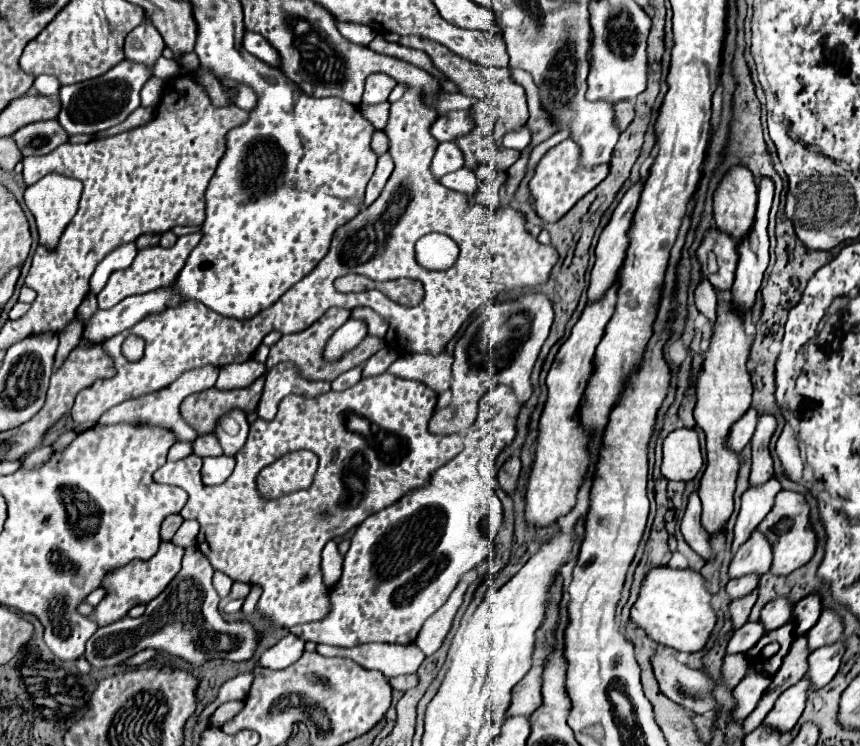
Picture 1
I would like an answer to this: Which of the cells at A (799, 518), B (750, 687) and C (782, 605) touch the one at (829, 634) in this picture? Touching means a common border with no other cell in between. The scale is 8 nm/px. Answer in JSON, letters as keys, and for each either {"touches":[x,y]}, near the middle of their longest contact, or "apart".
{"A":"apart","B":"apart","C":"apart"}

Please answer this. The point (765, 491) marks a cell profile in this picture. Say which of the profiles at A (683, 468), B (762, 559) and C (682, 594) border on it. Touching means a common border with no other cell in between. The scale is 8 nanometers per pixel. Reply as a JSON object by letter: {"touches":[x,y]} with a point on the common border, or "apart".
{"A":"apart","B":{"touches":[744,543]},"C":"apart"}

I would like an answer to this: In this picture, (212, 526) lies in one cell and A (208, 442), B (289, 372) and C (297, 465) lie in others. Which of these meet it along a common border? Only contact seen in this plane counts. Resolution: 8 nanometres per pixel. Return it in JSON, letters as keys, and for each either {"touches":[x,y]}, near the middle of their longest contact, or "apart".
{"A":{"touches":[197,455]},"B":{"touches":[290,395]},"C":{"touches":[290,491]}}

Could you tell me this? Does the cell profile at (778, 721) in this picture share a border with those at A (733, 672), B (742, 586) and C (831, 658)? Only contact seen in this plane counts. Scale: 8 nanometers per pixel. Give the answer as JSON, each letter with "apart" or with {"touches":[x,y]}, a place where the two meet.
{"A":"apart","B":"apart","C":{"touches":[809,682]}}

